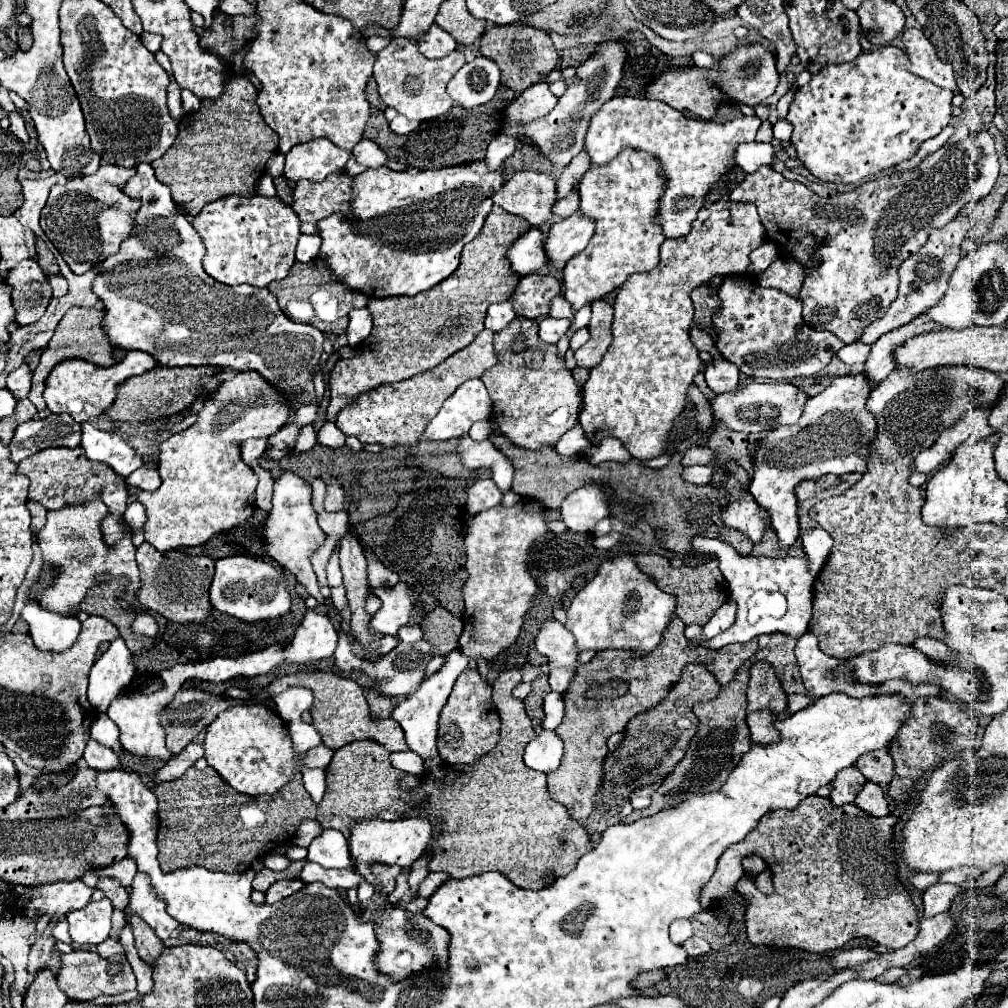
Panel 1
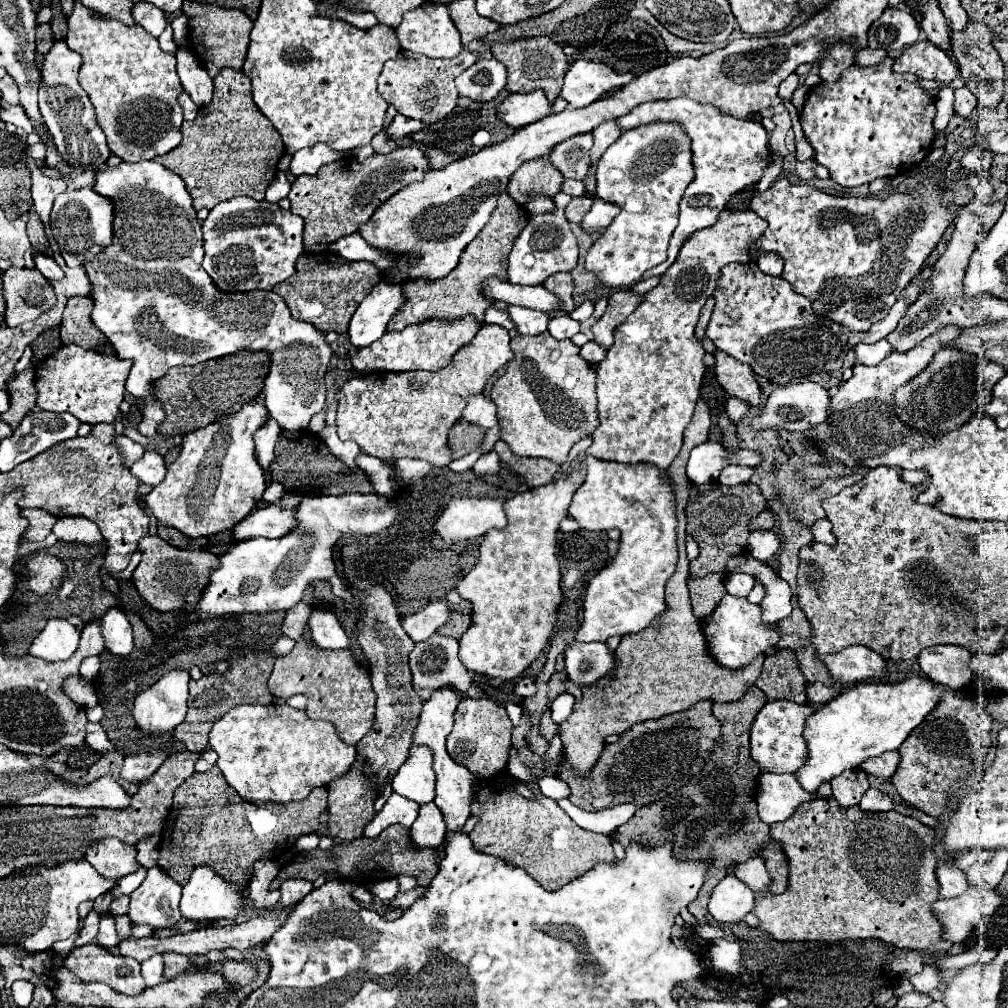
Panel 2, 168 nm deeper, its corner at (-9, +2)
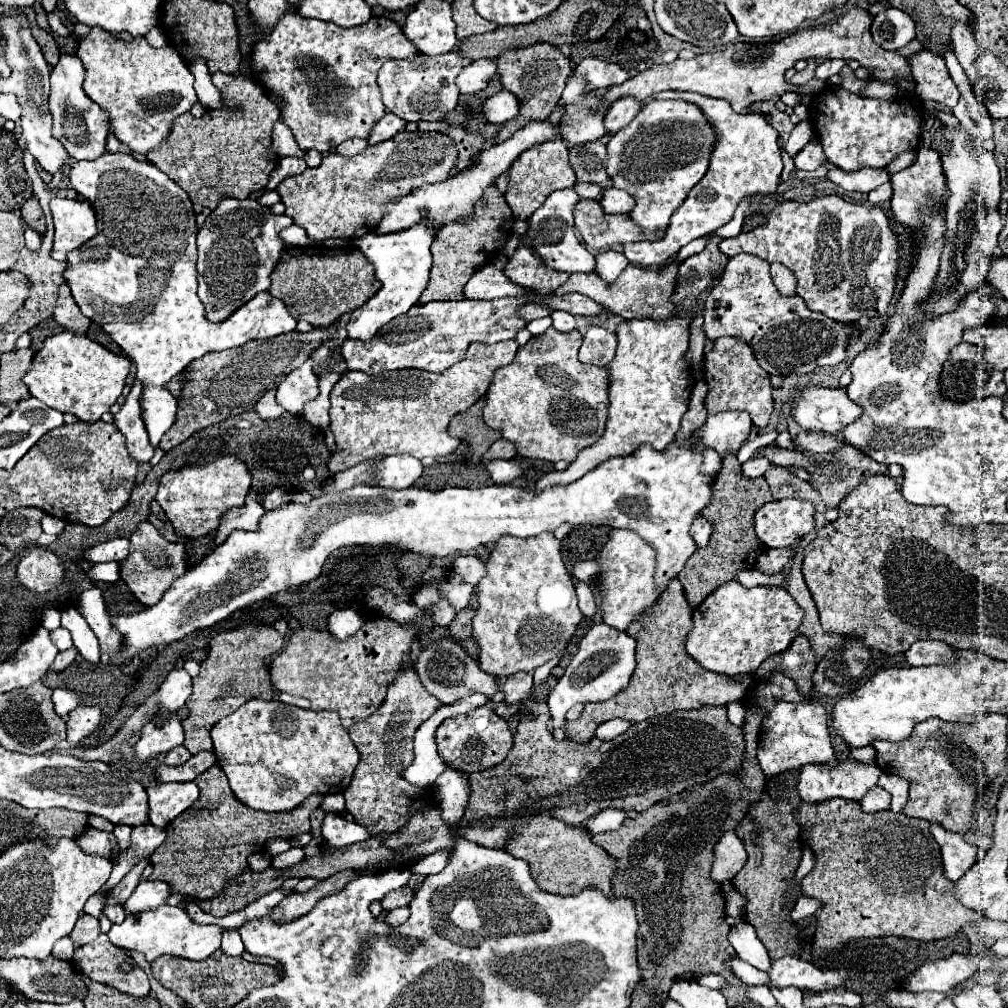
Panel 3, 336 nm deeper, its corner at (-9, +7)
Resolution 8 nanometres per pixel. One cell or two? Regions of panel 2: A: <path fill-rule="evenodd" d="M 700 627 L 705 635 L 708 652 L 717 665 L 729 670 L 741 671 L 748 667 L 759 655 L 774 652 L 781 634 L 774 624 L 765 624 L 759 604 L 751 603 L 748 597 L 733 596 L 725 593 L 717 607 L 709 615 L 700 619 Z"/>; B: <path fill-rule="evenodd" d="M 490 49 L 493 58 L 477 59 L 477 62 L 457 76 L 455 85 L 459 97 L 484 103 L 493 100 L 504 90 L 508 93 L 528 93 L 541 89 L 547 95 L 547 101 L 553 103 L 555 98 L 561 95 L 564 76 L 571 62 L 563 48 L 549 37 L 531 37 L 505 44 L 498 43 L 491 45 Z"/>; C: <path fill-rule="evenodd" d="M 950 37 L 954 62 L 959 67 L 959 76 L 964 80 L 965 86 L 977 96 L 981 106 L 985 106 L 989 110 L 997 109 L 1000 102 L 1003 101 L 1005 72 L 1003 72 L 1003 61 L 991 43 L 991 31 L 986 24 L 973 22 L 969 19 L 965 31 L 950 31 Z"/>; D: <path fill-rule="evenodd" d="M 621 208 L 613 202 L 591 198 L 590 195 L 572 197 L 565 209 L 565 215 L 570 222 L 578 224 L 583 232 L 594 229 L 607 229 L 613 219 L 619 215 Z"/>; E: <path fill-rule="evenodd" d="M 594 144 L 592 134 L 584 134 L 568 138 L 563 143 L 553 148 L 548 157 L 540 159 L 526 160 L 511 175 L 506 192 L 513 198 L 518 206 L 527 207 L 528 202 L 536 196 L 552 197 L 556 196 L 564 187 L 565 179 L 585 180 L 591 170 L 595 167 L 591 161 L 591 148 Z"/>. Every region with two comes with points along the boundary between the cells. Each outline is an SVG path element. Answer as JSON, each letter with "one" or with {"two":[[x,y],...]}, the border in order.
{"A":"one","B":{"two":[[493,57],[498,59],[506,70],[505,89]]},"C":"one","D":{"two":[[594,198],[591,206],[584,214],[580,225]]},"E":{"two":[[548,156],[554,167],[565,178]]}}

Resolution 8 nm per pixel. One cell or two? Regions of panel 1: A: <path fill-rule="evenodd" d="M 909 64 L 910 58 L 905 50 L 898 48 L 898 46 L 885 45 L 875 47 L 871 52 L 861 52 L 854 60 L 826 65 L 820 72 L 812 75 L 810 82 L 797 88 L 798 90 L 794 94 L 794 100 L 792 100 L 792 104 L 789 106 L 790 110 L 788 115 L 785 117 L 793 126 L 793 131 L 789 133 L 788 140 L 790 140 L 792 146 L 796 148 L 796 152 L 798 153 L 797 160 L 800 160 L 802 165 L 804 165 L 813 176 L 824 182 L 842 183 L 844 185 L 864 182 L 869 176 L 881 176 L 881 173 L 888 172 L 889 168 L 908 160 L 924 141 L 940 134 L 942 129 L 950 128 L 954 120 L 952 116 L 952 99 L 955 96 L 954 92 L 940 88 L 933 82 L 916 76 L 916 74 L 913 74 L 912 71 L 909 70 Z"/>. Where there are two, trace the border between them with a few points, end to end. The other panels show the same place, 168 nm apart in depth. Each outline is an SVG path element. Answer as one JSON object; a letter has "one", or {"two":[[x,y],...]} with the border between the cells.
{"A":"one"}

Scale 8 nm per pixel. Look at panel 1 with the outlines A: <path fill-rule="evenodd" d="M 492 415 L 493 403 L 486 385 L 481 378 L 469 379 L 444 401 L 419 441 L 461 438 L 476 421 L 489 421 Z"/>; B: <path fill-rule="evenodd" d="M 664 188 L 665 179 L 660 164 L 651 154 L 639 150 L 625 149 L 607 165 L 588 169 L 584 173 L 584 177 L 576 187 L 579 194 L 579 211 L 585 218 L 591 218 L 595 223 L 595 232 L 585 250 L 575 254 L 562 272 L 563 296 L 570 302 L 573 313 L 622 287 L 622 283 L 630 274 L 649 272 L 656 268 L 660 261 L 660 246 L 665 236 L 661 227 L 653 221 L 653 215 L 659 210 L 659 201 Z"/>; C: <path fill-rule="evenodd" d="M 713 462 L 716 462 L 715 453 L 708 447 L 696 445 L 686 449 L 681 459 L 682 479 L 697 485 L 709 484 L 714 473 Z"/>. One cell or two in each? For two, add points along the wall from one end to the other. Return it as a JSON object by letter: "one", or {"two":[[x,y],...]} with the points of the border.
{"A":"one","B":"one","C":{"two":[[711,464],[690,464],[683,467]]}}

